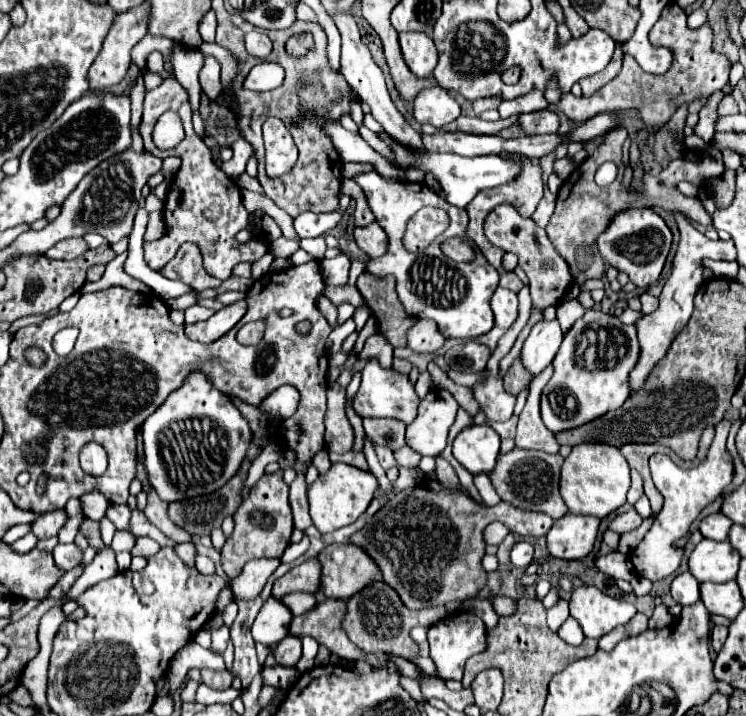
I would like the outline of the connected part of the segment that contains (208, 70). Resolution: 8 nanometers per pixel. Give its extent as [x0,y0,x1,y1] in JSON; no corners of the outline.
[199,57,223,101]

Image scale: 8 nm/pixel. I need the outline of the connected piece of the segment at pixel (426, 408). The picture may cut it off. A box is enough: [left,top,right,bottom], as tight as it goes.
[406,389,458,457]

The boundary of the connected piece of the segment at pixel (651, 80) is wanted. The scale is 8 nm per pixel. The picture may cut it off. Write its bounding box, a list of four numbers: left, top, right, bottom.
[550,3,730,128]

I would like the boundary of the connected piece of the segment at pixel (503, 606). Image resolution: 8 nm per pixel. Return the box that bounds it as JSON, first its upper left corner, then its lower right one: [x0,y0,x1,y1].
[494,595,516,615]

